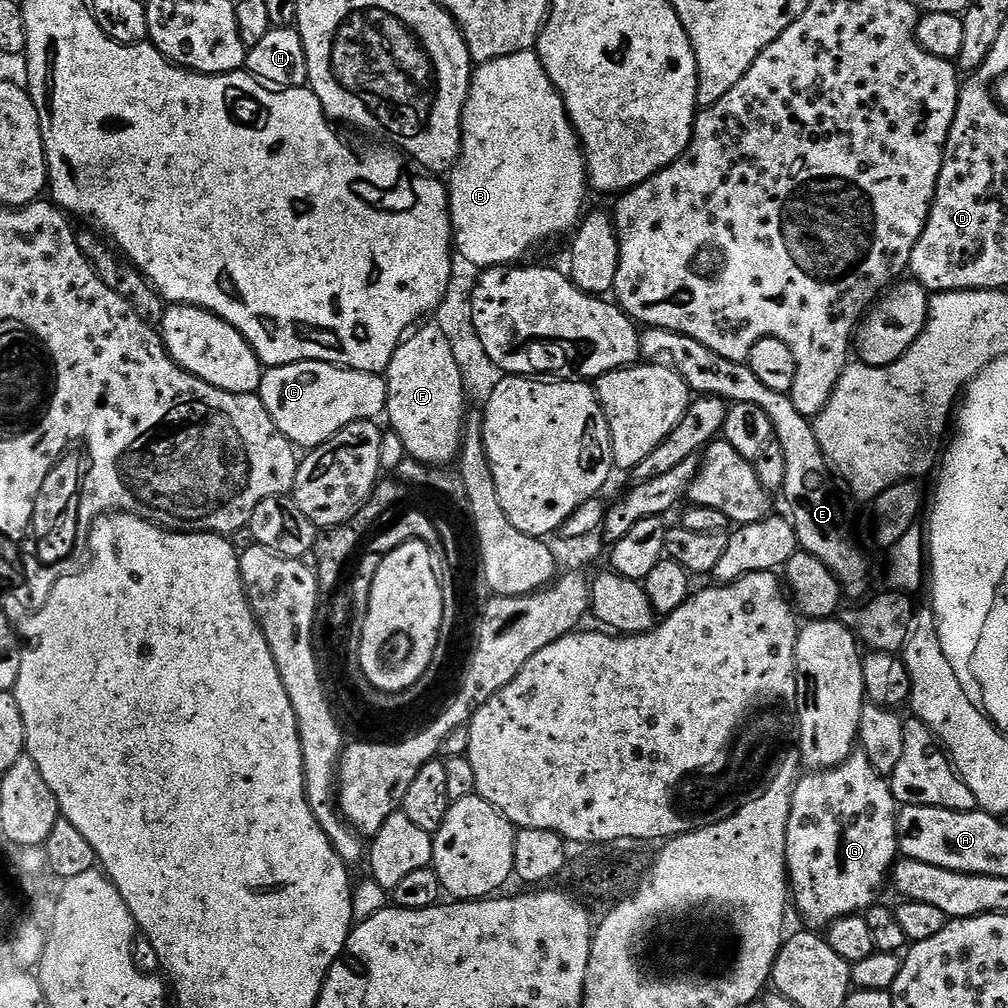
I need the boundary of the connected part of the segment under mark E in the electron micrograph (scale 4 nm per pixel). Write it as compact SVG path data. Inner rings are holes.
M645 327L640 338L640 355L645 361L672 367L684 377L693 393L717 396L720 400L732 404L762 406L762 410L770 414L775 439L782 446L782 454L786 454L786 482L782 497L784 496L789 510L792 511L790 519L796 531L797 545L818 558L836 575L845 597L863 597L865 593L862 586L870 586L870 560L854 558L856 554L848 550L844 538L848 527L856 524L858 520L852 513L853 497L830 467L822 446L818 446L813 421L803 416L798 406L794 406L791 395L770 390L770 386L763 384L758 374L754 374L754 370L750 370L745 361L722 358L722 354L714 354L714 350L702 346L702 342L694 342L694 338L681 332Z

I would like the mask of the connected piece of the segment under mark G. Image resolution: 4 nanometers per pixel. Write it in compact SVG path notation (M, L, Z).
M861 750L853 751L840 766L809 771L792 789L787 822L786 854L789 887L807 931L820 932L842 917L862 914L881 901L891 870L899 857L897 846L898 805L889 781L870 765Z

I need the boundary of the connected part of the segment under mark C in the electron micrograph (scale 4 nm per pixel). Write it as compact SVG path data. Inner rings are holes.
M303 360L267 369L260 377L258 395L270 418L274 418L274 426L286 434L288 441L297 449L311 450L354 422L383 417L388 407L388 382L375 372Z

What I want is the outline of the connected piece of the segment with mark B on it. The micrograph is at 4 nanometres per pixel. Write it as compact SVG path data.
M529 50L503 56L497 60L491 60L479 65L472 73L472 85L466 106L462 110L462 126L464 132L460 139L460 158L452 165L450 177L446 187L448 189L448 213L452 215L452 234L454 237L454 248L457 253L474 262L474 266L481 270L498 268L501 266L512 266L520 260L535 244L548 240L551 236L560 236L563 232L571 233L579 225L584 208L584 195L589 195L590 185L588 183L588 164L584 161L584 150L580 146L580 138L576 135L574 126L568 117L566 106L562 102L562 94L550 80L550 74L542 66L539 55Z

